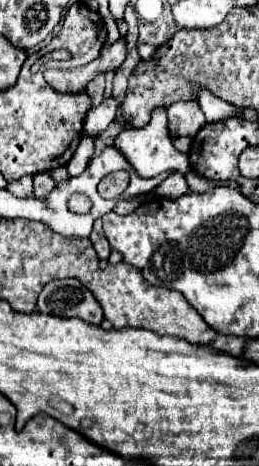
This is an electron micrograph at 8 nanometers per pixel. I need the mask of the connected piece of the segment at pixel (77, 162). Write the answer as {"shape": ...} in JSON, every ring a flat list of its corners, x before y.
{"shape":[[84,135,80,145,78,145,78,149,76,149,76,153,68,163,68,175,70,177,81,175,88,166,92,153,94,153,94,139]]}

